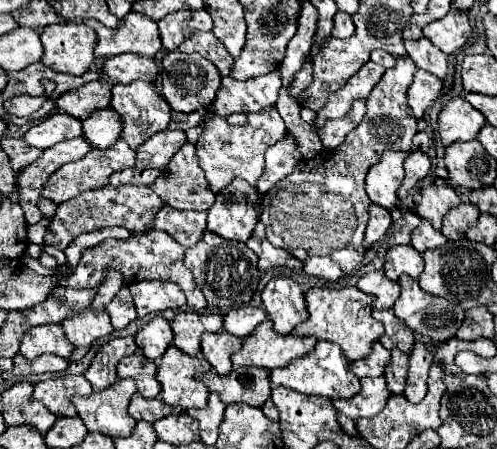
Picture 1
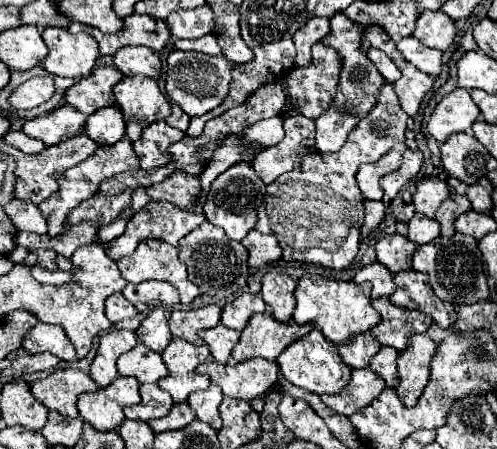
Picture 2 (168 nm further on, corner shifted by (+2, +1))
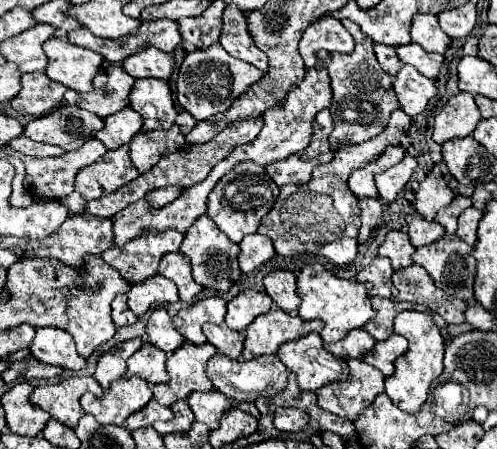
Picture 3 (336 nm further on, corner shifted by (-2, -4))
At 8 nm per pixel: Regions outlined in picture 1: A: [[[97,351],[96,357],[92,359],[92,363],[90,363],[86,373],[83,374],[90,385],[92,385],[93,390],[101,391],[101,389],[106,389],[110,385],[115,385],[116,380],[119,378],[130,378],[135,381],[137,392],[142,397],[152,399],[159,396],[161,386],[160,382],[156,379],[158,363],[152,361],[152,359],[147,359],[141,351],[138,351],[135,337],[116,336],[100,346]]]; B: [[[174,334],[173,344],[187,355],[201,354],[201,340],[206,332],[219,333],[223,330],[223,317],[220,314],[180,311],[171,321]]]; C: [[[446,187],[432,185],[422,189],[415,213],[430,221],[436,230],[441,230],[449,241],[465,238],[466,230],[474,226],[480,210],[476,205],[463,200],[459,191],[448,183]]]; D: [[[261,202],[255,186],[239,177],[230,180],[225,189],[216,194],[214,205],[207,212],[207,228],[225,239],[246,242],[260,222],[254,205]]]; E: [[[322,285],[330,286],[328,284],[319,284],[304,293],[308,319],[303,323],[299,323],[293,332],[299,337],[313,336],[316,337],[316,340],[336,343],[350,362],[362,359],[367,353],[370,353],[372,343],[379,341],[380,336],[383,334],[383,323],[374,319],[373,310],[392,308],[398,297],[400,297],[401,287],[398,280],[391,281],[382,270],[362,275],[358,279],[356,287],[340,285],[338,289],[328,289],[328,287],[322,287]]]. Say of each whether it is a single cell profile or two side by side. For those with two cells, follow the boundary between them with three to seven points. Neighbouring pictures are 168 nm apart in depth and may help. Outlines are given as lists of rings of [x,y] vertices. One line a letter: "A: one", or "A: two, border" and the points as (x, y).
A: two, border (137, 351), (125, 355), (117, 363), (116, 374), (119, 377)
B: one
C: two, border (462, 199), (443, 217), (441, 229)
D: one
E: two, border (355, 287), (371, 297), (373, 309)

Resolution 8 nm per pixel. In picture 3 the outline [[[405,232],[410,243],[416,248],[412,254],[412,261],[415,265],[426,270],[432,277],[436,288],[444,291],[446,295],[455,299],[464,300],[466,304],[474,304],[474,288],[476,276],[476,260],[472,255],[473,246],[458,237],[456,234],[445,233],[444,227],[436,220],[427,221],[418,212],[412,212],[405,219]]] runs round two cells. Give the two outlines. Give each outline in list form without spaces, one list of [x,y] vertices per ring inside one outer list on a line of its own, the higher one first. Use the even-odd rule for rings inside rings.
[[[415,211],[409,214],[405,221],[404,230],[415,248],[430,245],[445,234],[444,227],[440,223],[436,220],[427,221]]]
[[[445,233],[439,240],[430,245],[417,247],[412,254],[412,261],[415,265],[426,270],[432,277],[436,288],[444,291],[446,295],[455,299],[464,300],[466,304],[474,304],[474,288],[476,276],[476,260],[472,255],[473,246],[458,237],[456,234]]]

